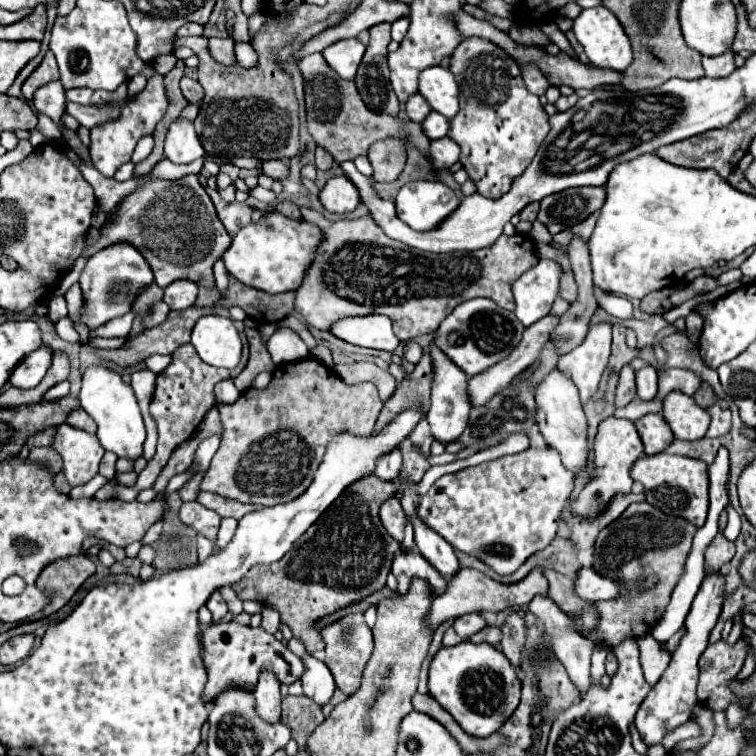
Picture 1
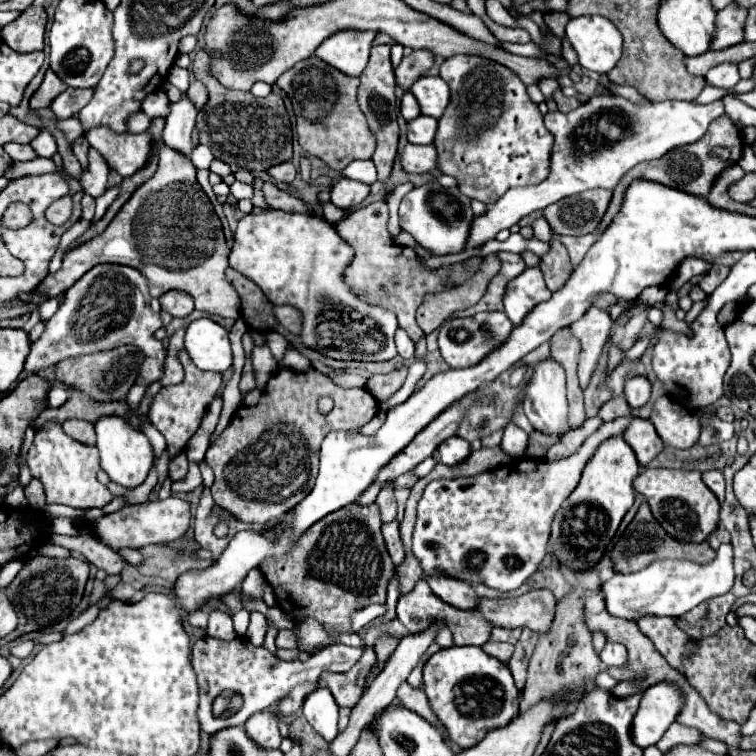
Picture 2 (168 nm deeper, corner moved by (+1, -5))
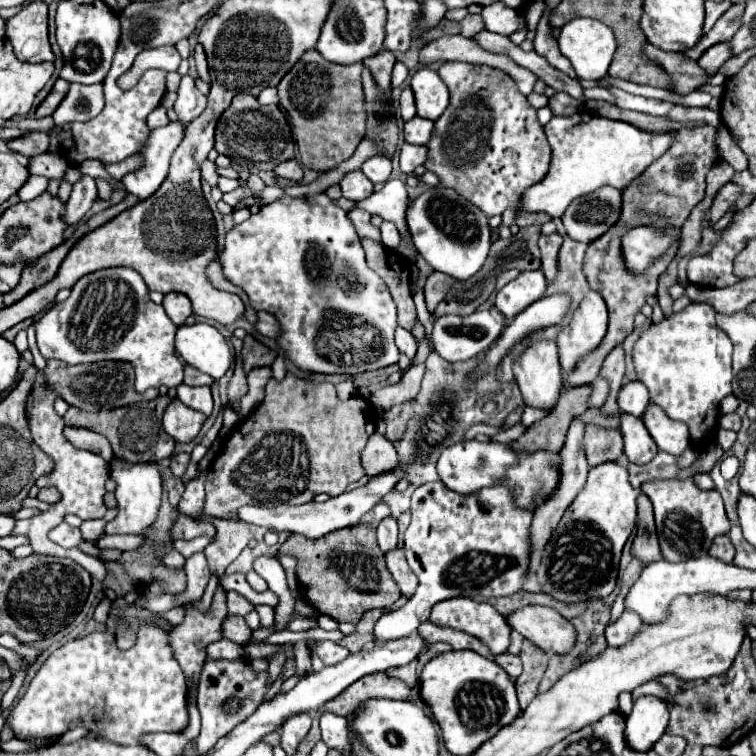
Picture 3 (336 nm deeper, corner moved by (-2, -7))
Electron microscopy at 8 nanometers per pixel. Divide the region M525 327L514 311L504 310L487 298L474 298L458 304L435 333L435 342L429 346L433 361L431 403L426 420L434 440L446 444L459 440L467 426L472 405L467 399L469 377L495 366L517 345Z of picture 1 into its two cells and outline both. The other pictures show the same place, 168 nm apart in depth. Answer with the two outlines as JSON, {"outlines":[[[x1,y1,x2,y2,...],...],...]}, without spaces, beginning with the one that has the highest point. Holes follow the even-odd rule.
{"outlines":[[[474,298,458,304,440,323,434,343,458,369,472,377,506,358,522,338,524,329,514,311,504,310,487,298]],[[435,343,429,346,429,351,433,361,433,381,431,403,428,413,426,413,426,420,434,440,441,442,441,445,445,447,446,444,459,440,459,436,464,433,467,426,467,419,472,411,472,405,467,399,466,391,469,377,458,369,454,362,451,362,450,358,447,358,446,354,437,348]]]}

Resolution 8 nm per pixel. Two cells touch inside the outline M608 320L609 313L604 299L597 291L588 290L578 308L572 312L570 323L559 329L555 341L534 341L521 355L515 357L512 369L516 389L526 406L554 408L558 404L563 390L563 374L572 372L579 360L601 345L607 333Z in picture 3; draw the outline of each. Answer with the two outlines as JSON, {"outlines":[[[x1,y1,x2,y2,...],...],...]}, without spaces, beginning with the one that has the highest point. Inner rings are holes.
{"outlines":[[[594,290,585,292,578,308,572,312,570,323,560,328,556,336,563,374,572,372,579,360,601,345,608,320,607,306,600,293]],[[534,341,521,355,515,357,512,369,517,392,530,408,554,408,563,390,563,370,559,363,558,347,555,341]]]}

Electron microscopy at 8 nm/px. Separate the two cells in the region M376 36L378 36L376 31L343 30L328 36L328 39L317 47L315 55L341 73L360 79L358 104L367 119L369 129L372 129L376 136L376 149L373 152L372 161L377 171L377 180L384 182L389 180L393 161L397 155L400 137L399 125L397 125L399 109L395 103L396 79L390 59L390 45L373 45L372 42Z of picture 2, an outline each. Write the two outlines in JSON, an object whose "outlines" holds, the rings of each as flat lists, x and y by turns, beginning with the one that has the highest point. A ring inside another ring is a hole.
{"outlines":[[[343,30,328,36,315,55,347,76,359,78,370,57,376,31]],[[374,44,370,50,368,63,359,75,358,104,367,119,369,129,372,129,376,136,376,149,373,152,372,161,377,171,377,180,382,182,388,181,392,173,400,137,399,125,397,125,399,109,395,103,396,79,393,69,394,66,390,59,390,45]]]}

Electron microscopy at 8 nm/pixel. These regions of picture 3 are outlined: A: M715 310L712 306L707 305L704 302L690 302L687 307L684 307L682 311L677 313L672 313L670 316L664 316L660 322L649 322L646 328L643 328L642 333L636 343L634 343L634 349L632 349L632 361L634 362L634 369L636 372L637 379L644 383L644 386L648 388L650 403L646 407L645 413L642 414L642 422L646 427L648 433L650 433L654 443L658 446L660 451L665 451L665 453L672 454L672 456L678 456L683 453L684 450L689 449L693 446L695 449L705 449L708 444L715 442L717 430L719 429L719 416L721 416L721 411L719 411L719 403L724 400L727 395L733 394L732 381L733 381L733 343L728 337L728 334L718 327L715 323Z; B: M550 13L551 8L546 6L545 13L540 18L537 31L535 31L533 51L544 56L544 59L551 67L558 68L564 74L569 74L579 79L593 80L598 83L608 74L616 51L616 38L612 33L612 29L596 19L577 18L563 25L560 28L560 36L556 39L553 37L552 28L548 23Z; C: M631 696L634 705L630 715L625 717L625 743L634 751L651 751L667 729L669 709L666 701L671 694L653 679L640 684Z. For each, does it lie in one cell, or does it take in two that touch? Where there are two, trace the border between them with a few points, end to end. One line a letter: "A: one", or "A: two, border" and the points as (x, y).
A: two, border (650, 402), (657, 404), (671, 418), (680, 420), (687, 426), (691, 445)
B: two, border (557, 39), (557, 46), (570, 63), (574, 75)
C: two, border (634, 700), (642, 694), (654, 694), (665, 701)

